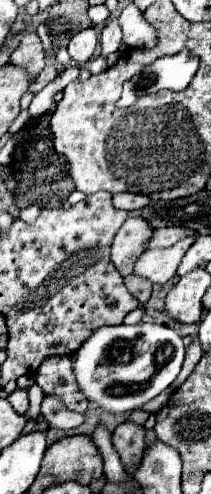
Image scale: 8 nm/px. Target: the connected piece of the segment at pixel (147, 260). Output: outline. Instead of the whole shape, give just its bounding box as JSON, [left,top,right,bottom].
[135,237,195,283]

